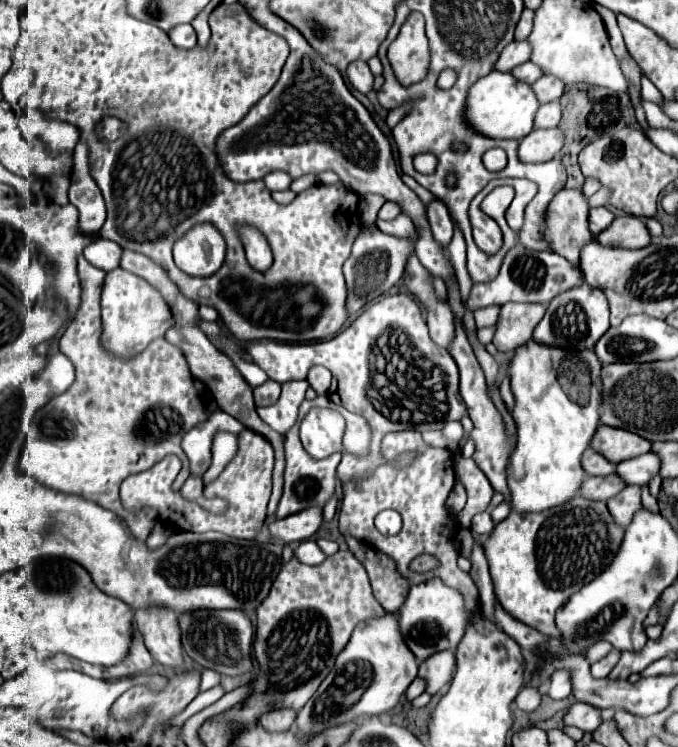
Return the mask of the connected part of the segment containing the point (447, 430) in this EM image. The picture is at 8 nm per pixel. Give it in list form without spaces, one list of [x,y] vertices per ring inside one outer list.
[[[453,421],[453,423],[447,423],[447,425],[443,427],[443,433],[445,433],[445,437],[447,437],[449,441],[459,443],[461,437],[463,437],[463,427],[461,427],[459,421]]]

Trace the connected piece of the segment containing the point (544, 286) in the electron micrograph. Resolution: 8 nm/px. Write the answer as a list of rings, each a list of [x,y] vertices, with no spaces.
[[[523,245],[513,247],[501,265],[501,271],[497,279],[489,283],[475,283],[469,293],[469,309],[477,311],[481,307],[489,305],[505,305],[509,301],[521,301],[521,303],[543,303],[547,305],[553,297],[559,293],[577,287],[583,283],[583,275],[579,267],[573,267],[565,257],[553,253],[553,251],[531,251]]]

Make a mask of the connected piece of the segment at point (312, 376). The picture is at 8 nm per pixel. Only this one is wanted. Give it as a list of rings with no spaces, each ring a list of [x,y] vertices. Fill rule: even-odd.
[[[311,367],[311,369],[309,369],[309,375],[307,375],[307,381],[309,381],[309,385],[317,391],[317,395],[323,395],[323,393],[327,393],[327,389],[329,389],[331,373],[329,373],[325,367]]]

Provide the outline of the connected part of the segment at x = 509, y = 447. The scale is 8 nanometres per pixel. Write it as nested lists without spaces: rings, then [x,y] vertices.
[[[455,317],[455,327],[457,327],[457,339],[453,339],[453,347],[449,347],[449,353],[451,357],[455,359],[457,367],[459,367],[459,377],[461,377],[461,397],[463,401],[467,403],[467,411],[469,411],[469,417],[473,421],[473,431],[471,431],[471,439],[475,441],[475,463],[479,465],[479,469],[487,475],[487,479],[491,481],[493,489],[503,493],[505,501],[509,503],[509,487],[507,487],[507,463],[509,463],[509,457],[515,449],[515,437],[513,435],[507,435],[507,429],[505,429],[505,423],[503,423],[503,417],[501,413],[495,409],[493,401],[489,401],[489,395],[487,395],[487,385],[485,385],[485,375],[477,363],[477,357],[473,355],[473,347],[469,345],[467,341],[467,335],[465,335],[465,329],[461,325],[461,321]]]

